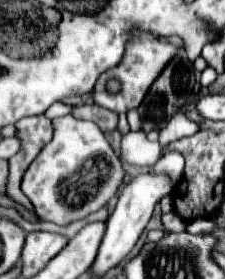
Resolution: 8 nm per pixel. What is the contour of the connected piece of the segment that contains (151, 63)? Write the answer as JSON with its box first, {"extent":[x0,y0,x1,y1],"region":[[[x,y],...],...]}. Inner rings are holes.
{"extent":[94,33,178,115],"region":[[[134,33],[132,41],[126,47],[122,63],[100,75],[100,79],[98,79],[96,87],[94,87],[94,103],[104,107],[104,109],[110,109],[110,111],[114,111],[118,115],[120,113],[128,113],[130,109],[136,109],[142,103],[142,99],[144,99],[146,91],[150,89],[152,81],[160,75],[160,71],[174,57],[176,51],[178,51],[178,47],[160,43],[160,39],[156,35],[152,35],[152,33]],[[110,79],[116,79],[120,83],[120,91],[118,93],[110,93],[106,89]]]}

